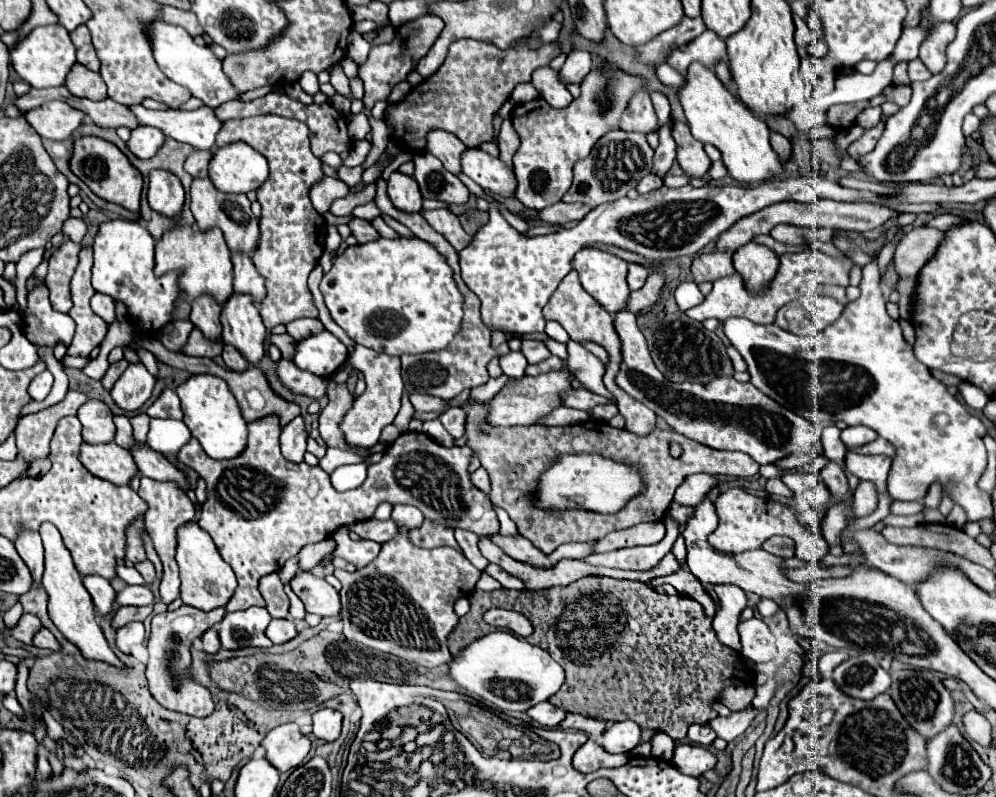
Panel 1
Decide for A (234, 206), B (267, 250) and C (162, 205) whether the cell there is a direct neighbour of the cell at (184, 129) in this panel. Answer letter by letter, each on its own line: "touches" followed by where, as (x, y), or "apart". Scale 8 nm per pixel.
A: apart
B: touches (217, 134)
C: apart

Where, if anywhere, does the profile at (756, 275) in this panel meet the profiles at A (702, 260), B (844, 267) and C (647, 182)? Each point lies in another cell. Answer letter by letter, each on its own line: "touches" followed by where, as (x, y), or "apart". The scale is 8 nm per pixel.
A: touches (732, 262)
B: touches (766, 287)
C: apart

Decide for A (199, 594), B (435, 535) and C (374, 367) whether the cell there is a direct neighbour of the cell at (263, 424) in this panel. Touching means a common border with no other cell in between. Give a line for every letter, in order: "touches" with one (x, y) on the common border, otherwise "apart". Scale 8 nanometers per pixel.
A: touches (221, 557)
B: touches (440, 523)
C: touches (360, 446)

